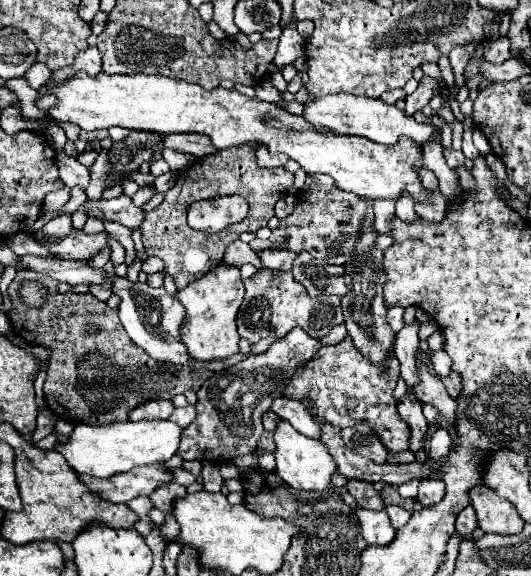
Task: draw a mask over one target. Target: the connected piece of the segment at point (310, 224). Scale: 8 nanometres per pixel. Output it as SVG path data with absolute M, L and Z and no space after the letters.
M310 174L306 180L306 186L296 196L296 206L292 216L286 216L280 220L280 226L272 232L268 240L252 240L250 248L258 254L262 250L272 248L284 248L292 252L306 250L314 258L326 260L330 264L346 264L350 258L350 252L354 250L354 240L360 224L364 224L368 200L362 200L360 196L346 194L340 188L334 186L334 178L326 174Z

